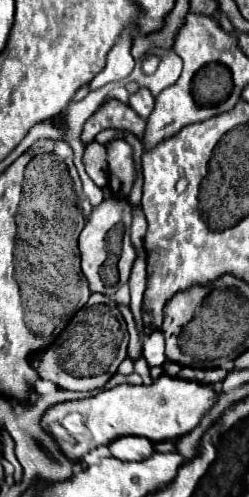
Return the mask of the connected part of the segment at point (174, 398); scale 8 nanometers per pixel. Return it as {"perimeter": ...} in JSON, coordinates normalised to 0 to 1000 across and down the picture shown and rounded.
{"perimeter":[[[651,755],[610,775],[474,775],[353,803],[241,811],[177,831],[169,859],[289,928],[321,928],[361,903],[498,875],[562,875],[610,891],[707,887],[803,855],[803,843],[859,819],[867,799],[867,787],[835,775]]]}

